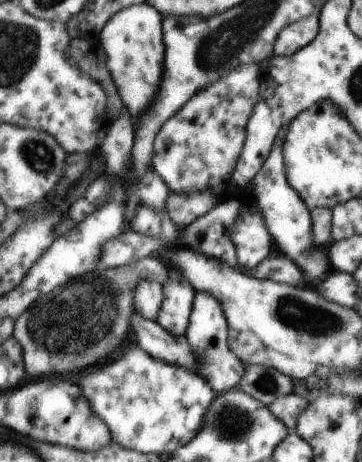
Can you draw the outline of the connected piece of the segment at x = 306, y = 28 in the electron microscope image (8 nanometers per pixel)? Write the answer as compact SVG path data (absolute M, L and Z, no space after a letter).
M319 16L295 21L287 25L276 38L272 56L289 56L308 45L319 32Z

